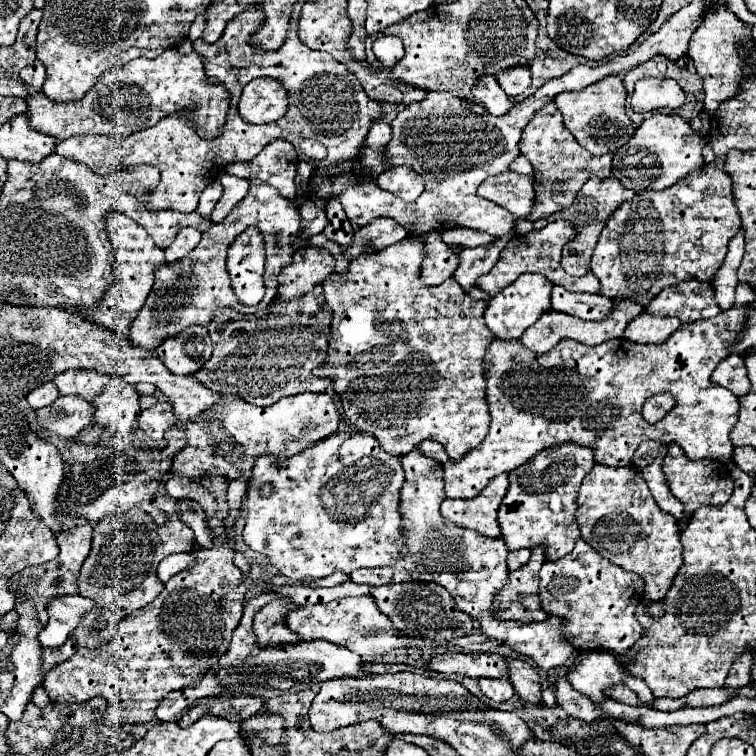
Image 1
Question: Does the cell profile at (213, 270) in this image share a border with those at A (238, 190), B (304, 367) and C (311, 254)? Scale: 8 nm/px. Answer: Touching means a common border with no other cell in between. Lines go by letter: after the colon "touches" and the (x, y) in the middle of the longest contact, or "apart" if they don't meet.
A: touches (235, 205)
B: touches (216, 311)
C: touches (280, 272)

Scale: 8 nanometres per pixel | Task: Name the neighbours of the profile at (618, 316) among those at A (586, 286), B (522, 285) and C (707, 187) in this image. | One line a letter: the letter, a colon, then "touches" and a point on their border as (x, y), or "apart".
A: apart
B: touches (533, 323)
C: touches (632, 299)

